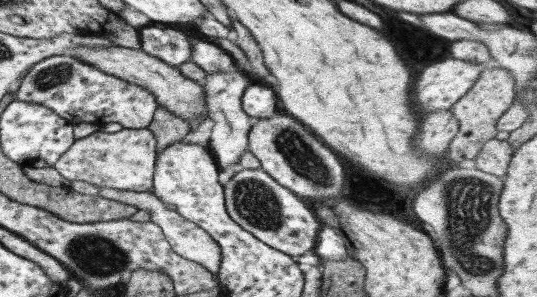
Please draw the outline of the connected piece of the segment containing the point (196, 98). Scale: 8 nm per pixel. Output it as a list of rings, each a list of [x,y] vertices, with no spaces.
[[[116,44],[109,46],[79,46],[70,50],[69,54],[94,65],[100,69],[100,72],[111,74],[111,76],[119,77],[128,83],[148,89],[155,96],[159,106],[163,106],[166,110],[185,121],[195,116],[201,123],[209,116],[204,86],[184,78],[180,74],[178,67],[172,66],[155,56],[150,56],[141,48],[136,50]]]

